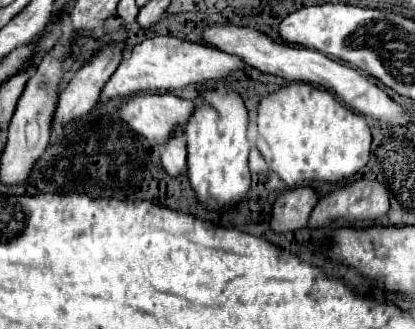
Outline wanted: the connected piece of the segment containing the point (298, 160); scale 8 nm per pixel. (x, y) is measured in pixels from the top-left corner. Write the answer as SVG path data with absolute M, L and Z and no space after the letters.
M293 82L281 86L277 92L271 92L259 100L257 106L257 148L265 158L267 166L279 174L279 178L291 188L301 184L321 182L339 182L347 176L357 174L369 160L371 154L371 130L365 122L365 116L355 114L343 102L339 102L329 90L315 88L307 82Z

